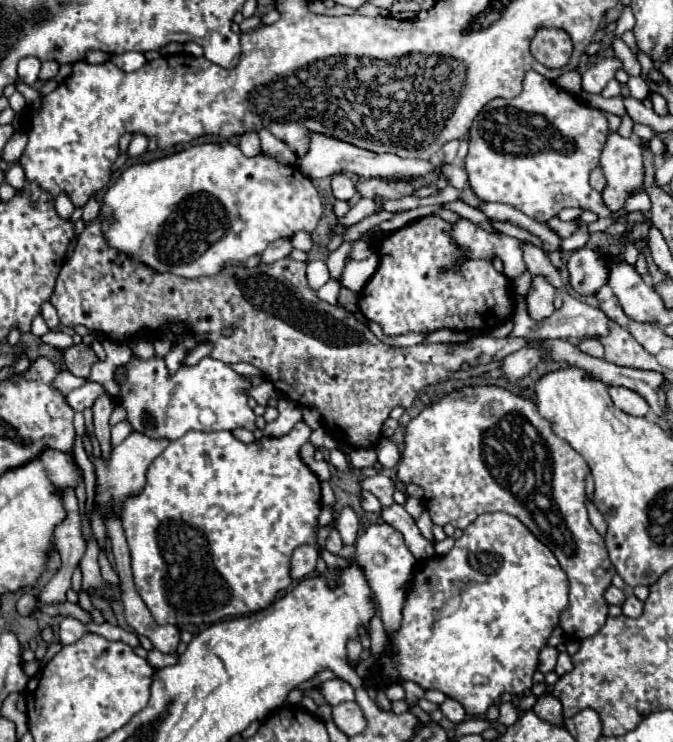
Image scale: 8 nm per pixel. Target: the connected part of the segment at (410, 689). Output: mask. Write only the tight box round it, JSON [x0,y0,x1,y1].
[401,682,425,704]

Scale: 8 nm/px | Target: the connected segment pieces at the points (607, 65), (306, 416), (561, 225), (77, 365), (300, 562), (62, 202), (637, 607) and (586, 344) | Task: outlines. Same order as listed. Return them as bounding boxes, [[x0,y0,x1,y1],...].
[[583,58,621,94],[303,408,321,430],[547,216,577,238],[65,344,97,378],[291,546,319,580],[55,194,75,218],[623,594,643,618],[579,338,603,358]]

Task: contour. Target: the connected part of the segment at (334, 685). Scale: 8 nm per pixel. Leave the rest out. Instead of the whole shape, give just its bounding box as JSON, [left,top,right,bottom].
[317,678,355,706]

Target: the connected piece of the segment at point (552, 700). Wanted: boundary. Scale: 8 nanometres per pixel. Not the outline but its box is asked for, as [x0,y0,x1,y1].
[533,692,565,726]

